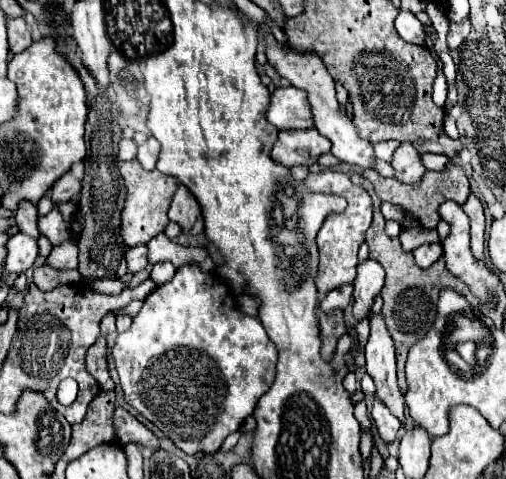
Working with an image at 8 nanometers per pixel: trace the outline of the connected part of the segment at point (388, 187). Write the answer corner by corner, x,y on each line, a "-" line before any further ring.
449,163
449,165
445,167
445,171
441,171
441,173
437,173
437,171
427,171
427,173
423,175
423,179
421,179
419,183
415,183
415,185
405,185
405,183
401,183
401,181
397,181
397,179
385,179
385,177
381,177
377,171
373,171
373,169
365,169
361,175
373,183
375,193
377,193
377,197
379,197
381,201
389,201
389,203
393,203
393,205
403,207
407,213
415,215
415,219
417,219
425,229
435,229
437,223
441,221
441,215
439,215
439,205
441,205
441,203
445,203
445,201
455,201
455,203
463,205
463,203
467,201
469,193
471,193
471,191
469,191
469,181
467,181
463,169
457,167
457,165
453,165
453,163

